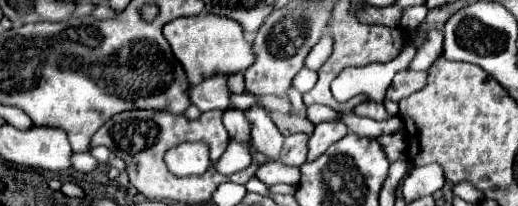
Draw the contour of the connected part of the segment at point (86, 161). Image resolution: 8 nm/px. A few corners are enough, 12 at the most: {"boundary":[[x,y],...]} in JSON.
{"boundary":[[74,153],[72,167],[82,173],[94,171],[98,161],[90,153]]}

